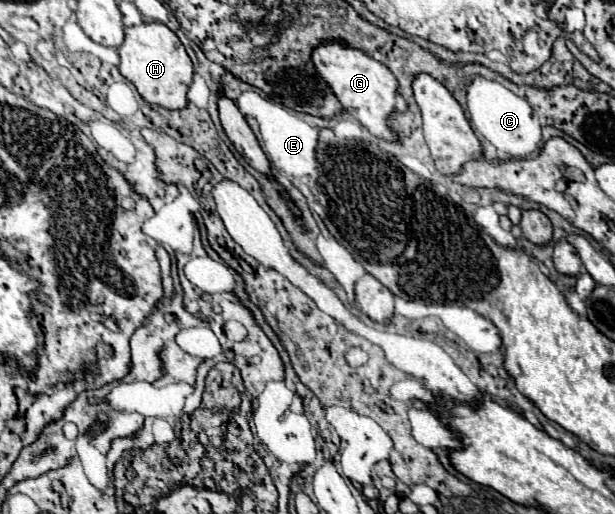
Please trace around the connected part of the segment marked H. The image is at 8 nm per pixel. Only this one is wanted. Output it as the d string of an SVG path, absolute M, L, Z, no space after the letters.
M151 22L125 28L125 42L119 46L119 72L135 84L143 100L169 110L183 110L187 106L187 90L193 80L193 64L181 40L165 24Z

